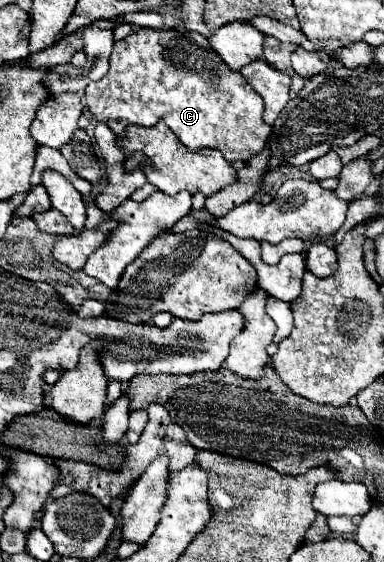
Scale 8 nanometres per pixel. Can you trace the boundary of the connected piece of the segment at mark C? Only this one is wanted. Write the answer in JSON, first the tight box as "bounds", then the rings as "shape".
{"bounds":[85,29,271,161],"shape":[[[139,29],[131,35],[127,35],[125,39],[121,41],[115,41],[113,45],[113,53],[111,53],[111,59],[109,59],[111,67],[109,67],[109,73],[99,79],[99,81],[91,81],[87,87],[85,87],[85,103],[87,103],[87,109],[91,111],[93,119],[97,123],[103,123],[107,125],[117,137],[125,137],[125,129],[129,125],[141,125],[141,127],[153,127],[157,121],[165,121],[169,125],[169,129],[177,135],[177,139],[189,149],[189,151],[201,151],[201,149],[217,149],[221,151],[221,155],[227,159],[227,161],[247,161],[249,157],[253,157],[255,153],[259,153],[267,141],[267,137],[271,135],[271,127],[263,121],[263,99],[257,91],[253,91],[253,87],[245,81],[245,77],[239,73],[239,71],[231,71],[221,59],[219,55],[211,49],[207,37],[203,37],[201,33],[193,33],[193,31],[175,31],[175,29]]]}

